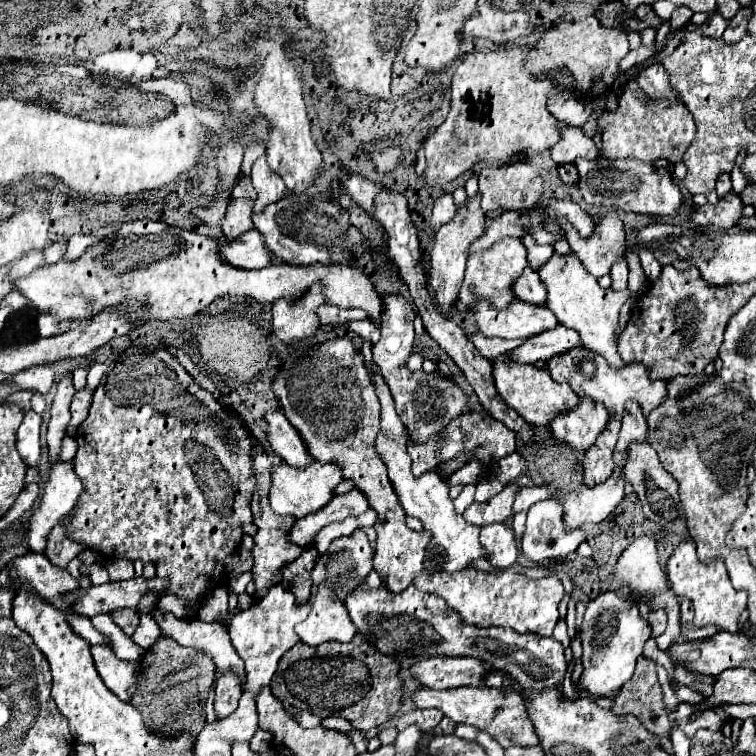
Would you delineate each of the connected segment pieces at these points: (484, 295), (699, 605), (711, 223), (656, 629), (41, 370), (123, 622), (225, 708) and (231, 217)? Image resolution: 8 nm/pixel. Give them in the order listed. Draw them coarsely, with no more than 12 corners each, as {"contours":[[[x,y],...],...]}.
{"contours":[[[517,237],[467,259],[459,301],[505,309],[527,267]],[[691,537],[667,561],[671,591],[691,599],[695,627],[742,631],[747,593],[723,561],[703,565]],[[733,191],[717,205],[703,205],[691,219],[703,229],[729,231],[743,213]],[[661,609],[649,613],[653,637],[663,633],[667,625]],[[49,365],[15,373],[19,389],[47,395],[55,375]],[[119,609],[111,617],[123,631],[135,631],[135,609]],[[235,673],[219,675],[217,719],[235,711],[241,687]],[[233,199],[223,233],[239,241],[253,225],[253,201]]]}

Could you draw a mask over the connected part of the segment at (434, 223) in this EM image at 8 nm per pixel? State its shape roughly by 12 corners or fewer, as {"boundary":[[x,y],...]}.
{"boundary":[[451,195],[435,201],[429,227],[439,231],[441,225],[455,217]]}

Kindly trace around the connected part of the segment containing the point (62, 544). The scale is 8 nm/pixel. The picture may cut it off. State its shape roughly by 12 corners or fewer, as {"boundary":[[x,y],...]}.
{"boundary":[[55,525],[47,537],[45,555],[67,569],[69,561],[85,549],[65,535],[63,525]]}

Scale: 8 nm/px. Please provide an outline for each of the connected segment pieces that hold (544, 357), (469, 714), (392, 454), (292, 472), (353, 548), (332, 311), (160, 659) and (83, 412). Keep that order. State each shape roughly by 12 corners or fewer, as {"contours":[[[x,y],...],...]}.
{"contours":[[[563,325],[523,341],[507,363],[549,361],[579,345],[579,335]],[[515,687],[419,689],[417,709],[489,733],[503,749],[535,747]],[[379,371],[377,449],[407,515],[431,531],[429,571],[487,559],[435,473],[413,477],[407,431]],[[333,463],[273,469],[271,509],[303,517],[343,481]],[[363,529],[335,539],[311,571],[311,613],[295,633],[311,647],[357,635],[341,603],[365,585]],[[321,305],[319,319],[323,325],[345,327],[347,321],[367,317],[363,309],[339,309]],[[161,637],[131,703],[155,735],[205,725],[211,657]],[[87,389],[77,391],[71,403],[71,421],[67,435],[87,417],[91,405],[91,393]]]}

